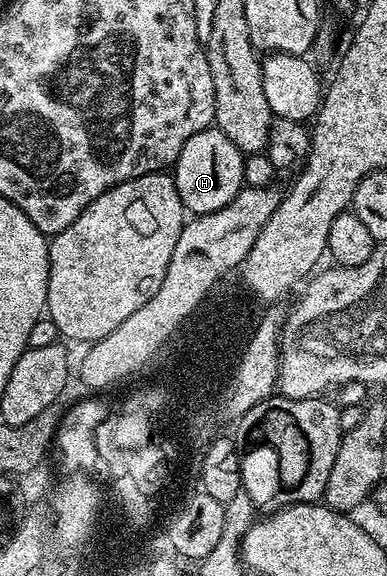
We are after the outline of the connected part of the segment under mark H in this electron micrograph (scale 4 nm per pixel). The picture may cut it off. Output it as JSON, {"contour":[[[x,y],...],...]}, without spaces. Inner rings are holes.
{"contour":[[[213,126],[194,134],[186,146],[182,146],[182,154],[178,154],[174,165],[174,179],[180,201],[192,216],[205,216],[217,212],[227,206],[245,187],[244,162],[246,156]]]}

